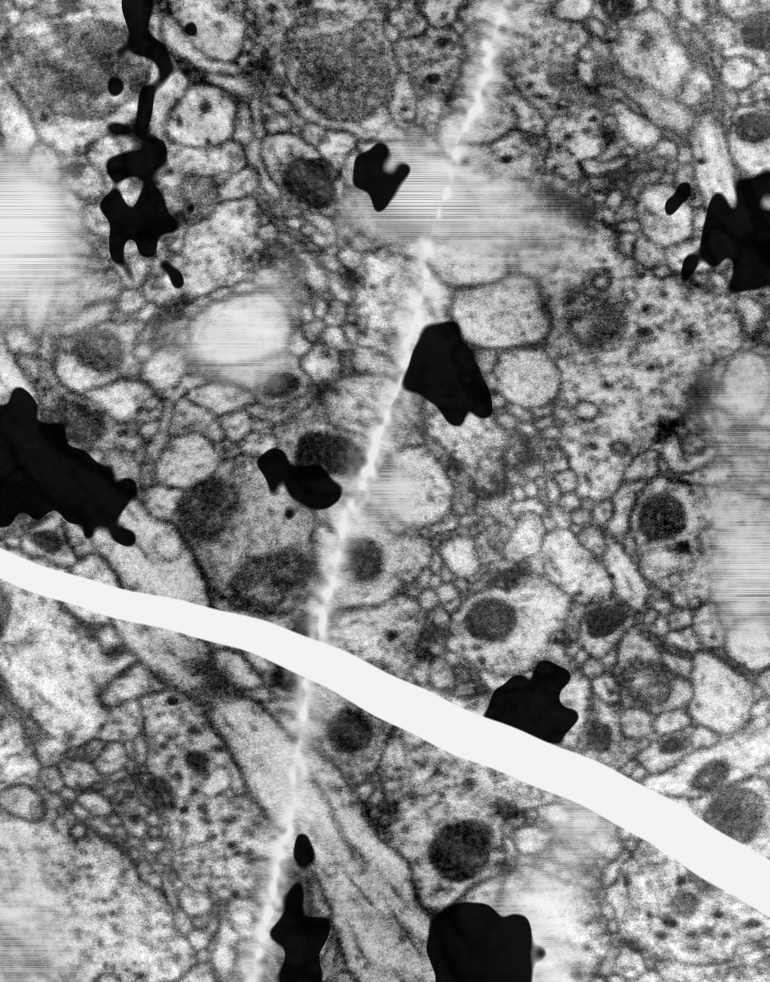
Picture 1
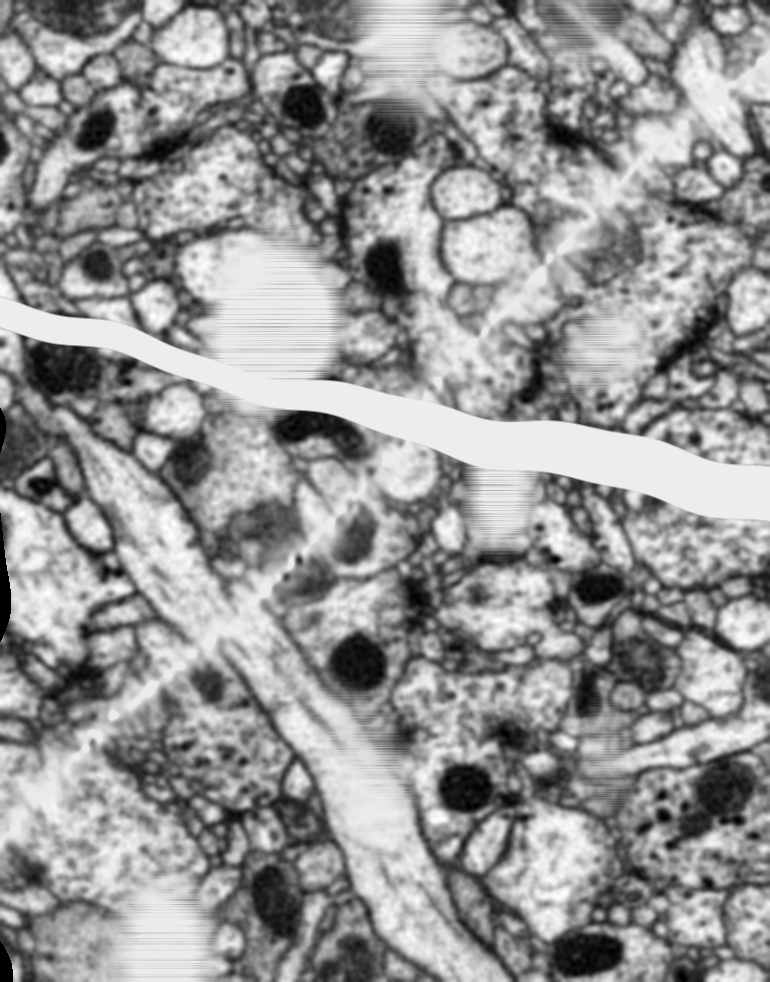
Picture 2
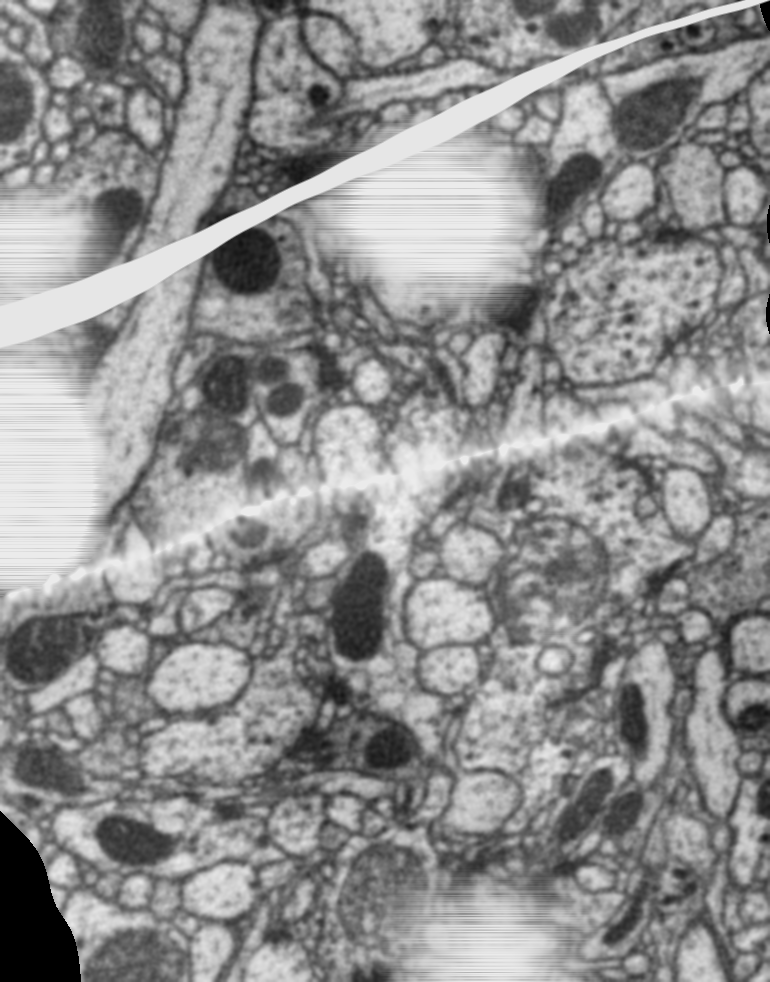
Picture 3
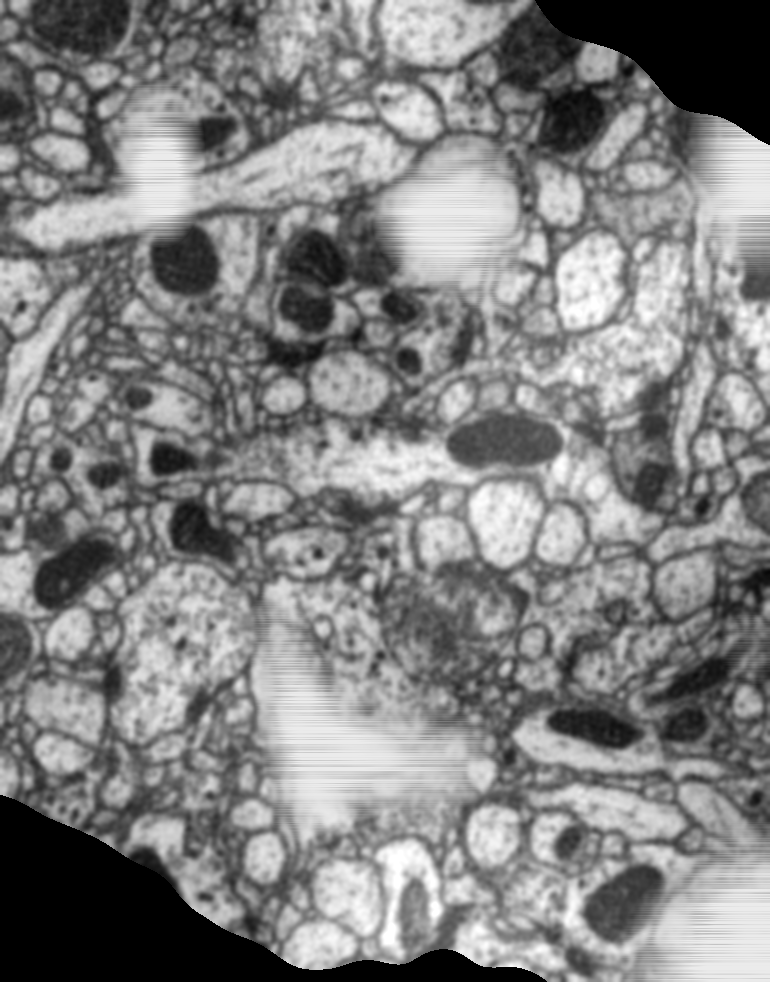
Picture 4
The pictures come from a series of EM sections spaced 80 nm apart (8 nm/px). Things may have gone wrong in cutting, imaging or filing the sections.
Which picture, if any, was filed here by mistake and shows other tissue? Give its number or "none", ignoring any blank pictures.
none

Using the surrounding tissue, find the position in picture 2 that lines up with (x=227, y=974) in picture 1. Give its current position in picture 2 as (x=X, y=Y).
(x=237, y=881)

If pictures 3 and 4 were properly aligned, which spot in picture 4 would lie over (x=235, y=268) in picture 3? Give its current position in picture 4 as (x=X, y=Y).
(x=197, y=255)

